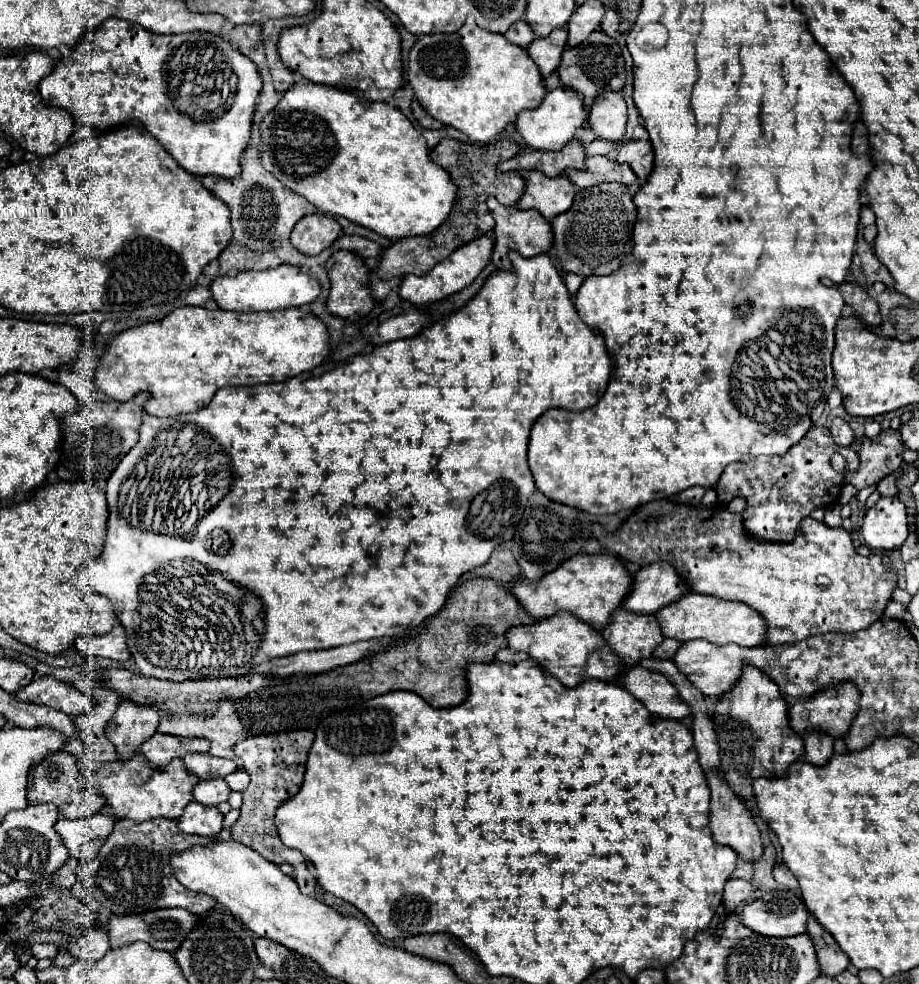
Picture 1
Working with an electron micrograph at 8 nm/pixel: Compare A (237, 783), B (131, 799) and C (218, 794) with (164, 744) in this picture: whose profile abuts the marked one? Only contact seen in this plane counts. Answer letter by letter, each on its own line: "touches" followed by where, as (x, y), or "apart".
A: apart
B: touches (156, 765)
C: apart

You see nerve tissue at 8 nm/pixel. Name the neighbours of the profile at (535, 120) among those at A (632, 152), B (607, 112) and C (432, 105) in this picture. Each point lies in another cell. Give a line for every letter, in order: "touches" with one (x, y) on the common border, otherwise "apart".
A: apart
B: touches (587, 117)
C: touches (530, 108)

